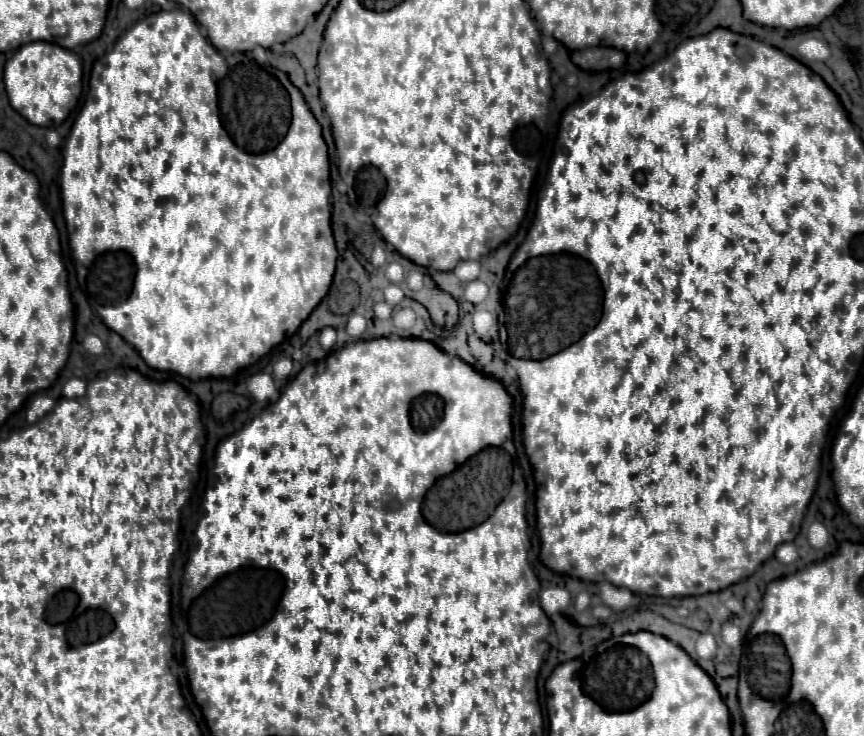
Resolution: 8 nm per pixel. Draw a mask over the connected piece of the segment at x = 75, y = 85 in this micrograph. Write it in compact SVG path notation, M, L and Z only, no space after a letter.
M31 42L21 46L5 66L5 90L11 106L35 126L59 126L81 96L81 62L61 46Z

